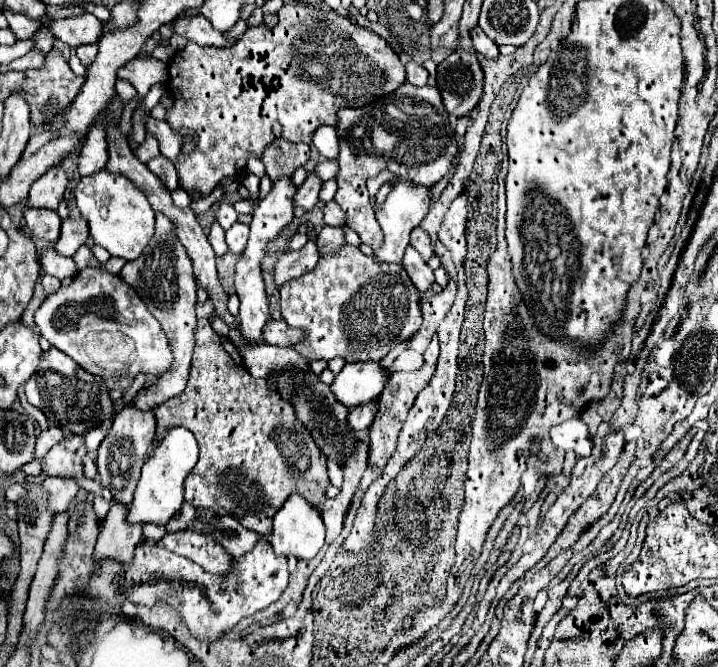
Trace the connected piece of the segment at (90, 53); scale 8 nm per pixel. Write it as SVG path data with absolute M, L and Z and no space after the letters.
M85 44L77 48L77 58L81 60L83 66L91 66L95 60L95 54L97 54L97 44Z

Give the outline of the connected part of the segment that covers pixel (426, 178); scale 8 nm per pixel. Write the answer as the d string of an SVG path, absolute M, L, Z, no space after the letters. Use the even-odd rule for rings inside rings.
M405 82L393 94L387 94L369 106L341 108L337 118L339 172L335 176L335 202L345 212L347 226L359 234L361 242L377 248L381 246L381 228L375 214L367 214L373 212L373 208L367 202L365 182L383 170L393 172L395 178L409 178L417 186L431 186L439 182L449 172L457 154L449 114L435 86L413 86Z

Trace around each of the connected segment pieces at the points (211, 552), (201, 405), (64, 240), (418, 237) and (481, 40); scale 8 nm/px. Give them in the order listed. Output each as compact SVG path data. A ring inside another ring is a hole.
M171 532L163 538L163 544L171 552L191 558L213 574L225 574L229 562L233 560L221 544L201 532Z
M197 302L197 330L195 330L195 350L191 362L191 376L187 388L179 394L163 402L155 408L157 416L157 438L161 440L169 428L185 426L191 430L199 442L199 462L185 478L185 500L195 508L209 508L219 516L231 514L239 524L247 530L253 530L261 536L271 534L273 514L281 508L281 504L289 498L291 492L301 492L313 506L321 510L325 500L325 488L329 484L327 478L327 458L321 454L313 436L295 416L293 406L283 402L277 392L269 390L265 378L253 378L243 368L243 358L229 342L227 336L213 332L207 316L213 312L213 302L205 304Z
M67 218L61 224L61 236L59 240L53 244L53 250L61 256L73 256L79 246L85 244L85 240L89 238L89 228L87 222L83 218Z
M417 226L411 234L411 246L425 258L429 260L433 256L433 244L429 240L429 234L425 234L425 230L421 226Z
M475 26L475 30L471 30L471 40L473 40L473 48L477 54L483 54L485 58L497 58L497 54L499 54L497 44L493 40L489 40L479 26Z

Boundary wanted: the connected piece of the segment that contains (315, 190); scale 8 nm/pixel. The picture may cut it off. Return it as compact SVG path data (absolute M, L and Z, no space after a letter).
M309 174L305 178L305 182L297 188L297 194L293 196L293 206L303 208L305 212L309 212L317 204L319 190L321 190L321 180L315 174Z

